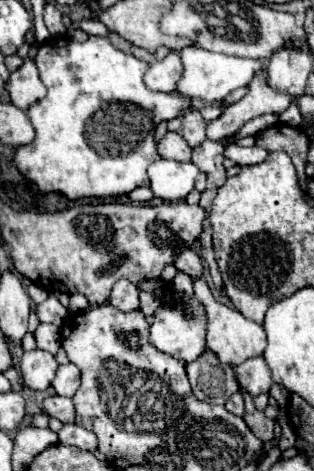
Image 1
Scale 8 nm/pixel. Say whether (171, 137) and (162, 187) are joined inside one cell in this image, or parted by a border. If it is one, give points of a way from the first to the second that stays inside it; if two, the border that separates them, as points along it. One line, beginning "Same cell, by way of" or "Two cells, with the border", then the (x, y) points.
Two cells, with the border (161, 157), (165, 159), (177, 160), (178, 162), (191, 161)

